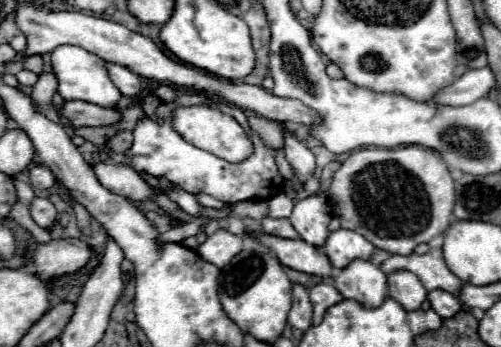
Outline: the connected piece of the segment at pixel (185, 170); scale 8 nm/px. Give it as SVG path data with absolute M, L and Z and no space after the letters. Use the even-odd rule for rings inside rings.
M184 89L184 91L176 91L174 103L160 103L156 109L156 115L158 115L158 119L162 119L162 123L156 123L154 119L144 117L142 121L138 121L136 129L132 131L134 143L126 151L126 157L128 157L134 171L146 173L152 177L164 177L172 185L176 185L192 195L206 193L206 195L212 195L214 199L220 199L224 203L238 203L238 201L250 201L250 199L270 199L282 191L284 179L280 177L280 173L276 169L274 149L268 149L262 145L260 137L248 127L248 121L246 121L246 115L242 113L242 109L238 109L234 105L226 105L226 103L216 103L216 101L212 101L212 97L208 97L204 93L194 93L194 91ZM186 105L210 105L210 107L234 117L248 133L248 137L254 145L254 153L240 163L228 163L212 153L206 153L198 147L186 143L172 127L172 111L178 107L186 107Z

